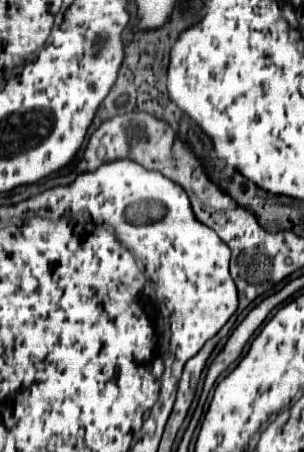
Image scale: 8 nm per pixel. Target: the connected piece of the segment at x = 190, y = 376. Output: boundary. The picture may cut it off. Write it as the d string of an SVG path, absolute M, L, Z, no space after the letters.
M230 319L228 325L226 325L214 339L210 339L196 357L192 357L192 359L186 363L184 373L182 373L182 379L180 379L180 385L178 385L178 397L176 397L172 415L170 415L170 419L168 419L168 427L170 427L168 431L174 431L176 427L182 425L182 421L184 421L184 417L186 417L190 405L192 405L192 399L194 399L194 395L196 395L196 387L198 387L202 369L204 369L210 353L214 351L214 347L216 347L224 337L228 337L232 325L234 325L234 319Z

